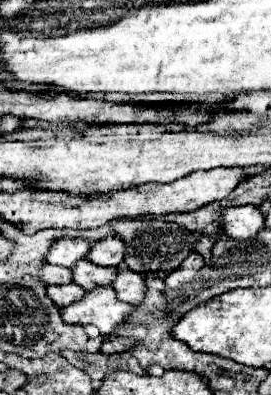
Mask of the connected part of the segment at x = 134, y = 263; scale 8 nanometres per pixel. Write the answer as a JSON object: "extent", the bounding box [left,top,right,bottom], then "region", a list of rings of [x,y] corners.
{"extent":[113,218,197,278],"region":[[[123,218],[113,222],[113,230],[123,238],[127,244],[125,252],[125,264],[129,270],[143,274],[145,278],[165,278],[169,272],[181,266],[185,256],[193,252],[193,246],[197,242],[197,234],[189,232],[187,228],[181,228],[179,224],[169,224],[163,220],[131,220]]]}

